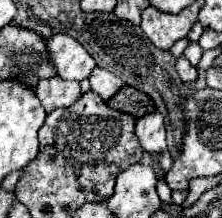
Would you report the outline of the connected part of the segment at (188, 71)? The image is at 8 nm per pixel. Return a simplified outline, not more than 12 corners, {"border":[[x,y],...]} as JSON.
{"border":[[185,56],[177,60],[175,68],[183,82],[197,80],[197,68]]}

